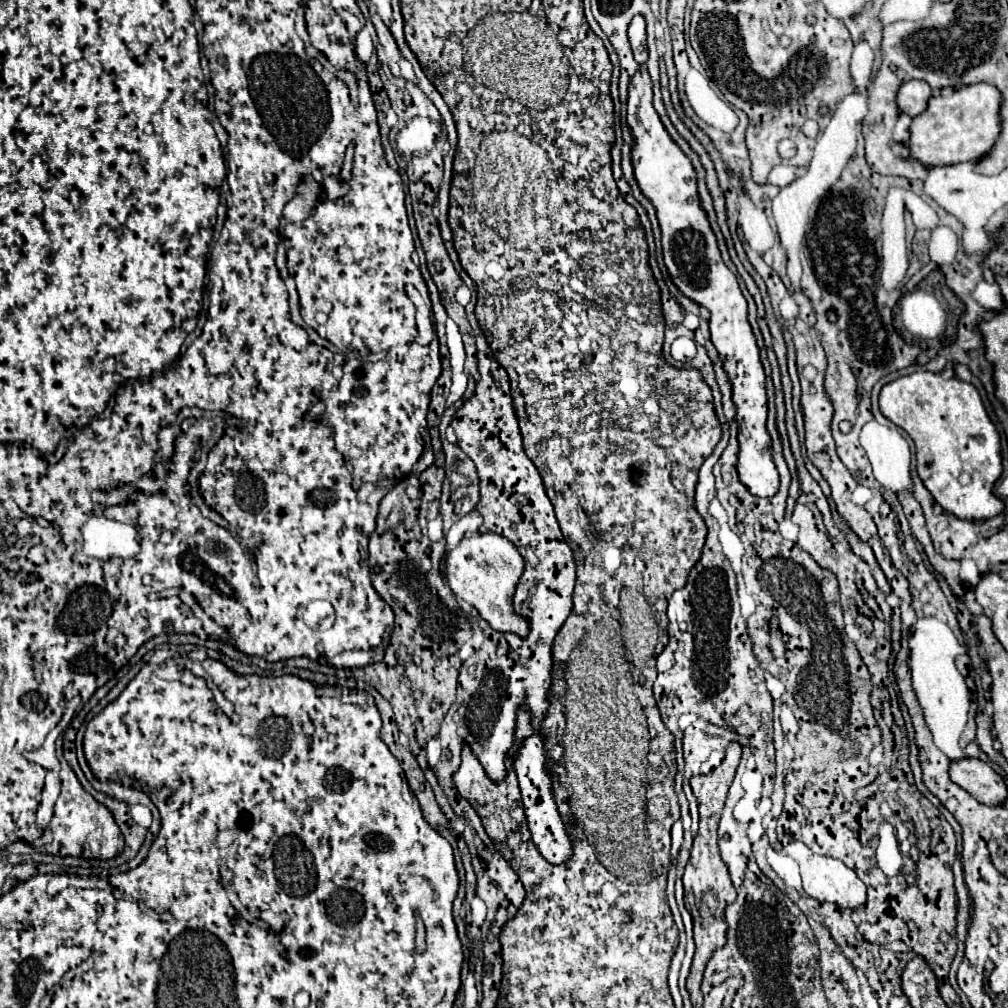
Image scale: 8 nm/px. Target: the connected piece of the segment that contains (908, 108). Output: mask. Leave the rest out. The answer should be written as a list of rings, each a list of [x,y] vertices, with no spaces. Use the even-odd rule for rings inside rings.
[[[910,80],[904,82],[898,90],[898,106],[908,116],[918,116],[928,106],[928,100],[932,98],[932,88],[922,80]]]

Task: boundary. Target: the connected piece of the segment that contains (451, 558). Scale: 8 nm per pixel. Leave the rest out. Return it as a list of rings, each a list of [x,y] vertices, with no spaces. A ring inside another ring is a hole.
[[[492,532],[462,538],[462,542],[448,552],[446,566],[448,566],[446,578],[452,592],[470,606],[474,606],[494,630],[526,636],[528,622],[526,618],[518,616],[512,608],[512,594],[514,594],[512,586],[518,584],[524,572],[524,558],[510,540],[504,540],[504,536]]]

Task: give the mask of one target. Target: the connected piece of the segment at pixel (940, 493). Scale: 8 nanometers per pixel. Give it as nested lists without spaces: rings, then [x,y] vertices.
[[[914,372],[882,388],[880,410],[890,422],[904,428],[914,440],[918,476],[946,512],[954,514],[960,520],[988,520],[1004,510],[1004,502],[994,494],[994,484],[1002,476],[1000,434],[996,424],[990,420],[978,390],[972,384],[958,378],[944,380],[940,374],[934,372]]]

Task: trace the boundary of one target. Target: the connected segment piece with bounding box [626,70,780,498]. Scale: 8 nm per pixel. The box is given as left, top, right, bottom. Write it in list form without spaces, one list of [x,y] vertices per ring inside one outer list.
[[[638,70],[630,82],[628,92],[628,126],[634,134],[632,164],[636,180],[642,192],[650,198],[656,208],[656,216],[662,228],[662,248],[664,262],[680,292],[700,306],[704,306],[710,316],[712,342],[720,352],[724,370],[732,384],[732,400],[738,406],[738,474],[740,482],[748,486],[754,496],[774,496],[780,486],[778,468],[772,460],[770,434],[766,430],[766,374],[760,362],[760,348],[756,344],[752,326],[748,322],[748,304],[740,292],[736,276],[724,264],[716,236],[710,228],[708,216],[700,206],[700,196],[696,190],[696,172],[690,158],[680,150],[680,146],[666,132],[658,112],[652,106],[652,80],[646,70]]]

